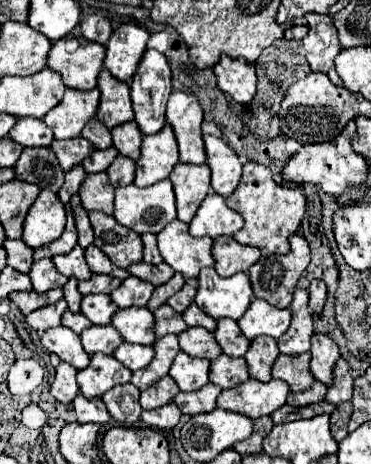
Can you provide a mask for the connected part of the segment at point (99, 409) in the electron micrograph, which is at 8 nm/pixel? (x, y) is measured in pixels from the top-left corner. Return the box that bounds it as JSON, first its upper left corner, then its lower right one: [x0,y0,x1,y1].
[73,395,111,423]

